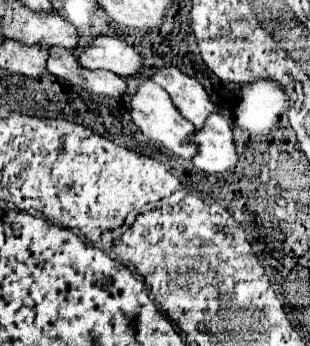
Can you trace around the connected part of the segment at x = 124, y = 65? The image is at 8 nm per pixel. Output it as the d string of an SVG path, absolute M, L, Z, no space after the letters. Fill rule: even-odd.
M97 36L79 54L79 64L83 68L111 70L119 76L133 76L143 66L141 56L133 46L125 44L117 36Z

